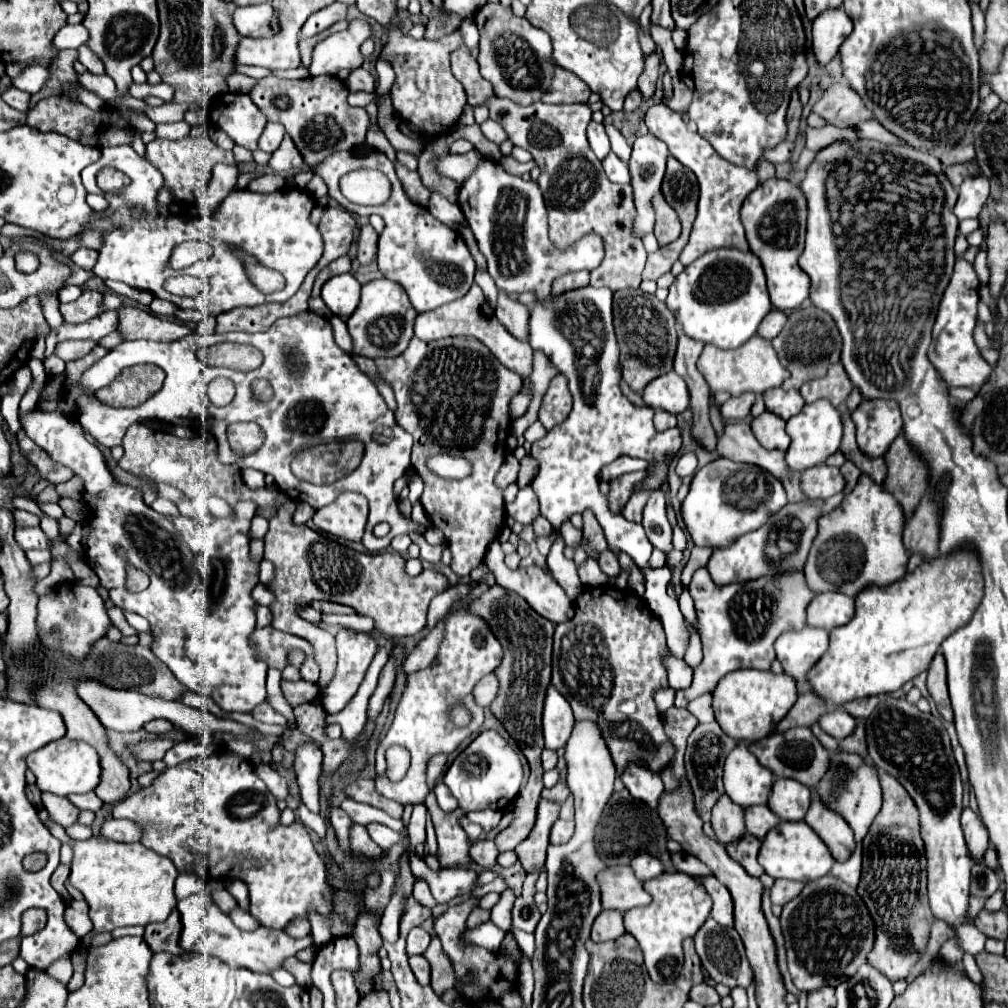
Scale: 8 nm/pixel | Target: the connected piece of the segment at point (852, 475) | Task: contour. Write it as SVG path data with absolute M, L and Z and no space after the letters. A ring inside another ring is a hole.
M847 461L843 467L839 467L841 469L841 473L843 473L843 477L845 477L845 481L847 481L847 487L845 487L845 493L849 493L853 487L855 487L855 483L857 483L857 479L859 479L859 475L861 475L861 471L859 471L859 467L855 467L851 461Z

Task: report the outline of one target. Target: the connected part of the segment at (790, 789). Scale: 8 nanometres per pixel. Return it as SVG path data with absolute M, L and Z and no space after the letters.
M777 779L767 805L783 821L801 821L811 805L811 789L799 785L799 781Z

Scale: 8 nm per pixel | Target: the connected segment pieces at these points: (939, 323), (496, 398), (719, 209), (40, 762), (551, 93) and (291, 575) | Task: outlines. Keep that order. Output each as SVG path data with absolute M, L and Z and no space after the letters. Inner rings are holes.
M959 259L955 263L953 277L941 297L937 319L933 325L933 331L937 333L933 337L931 349L929 349L929 361L935 365L939 377L949 387L971 387L975 391L981 389L983 383L987 383L987 377L991 375L989 363L981 357L977 345L973 343L973 325L977 317L977 301L979 301L979 279L971 263Z
M413 337L405 353L401 353L395 359L377 359L375 363L379 375L387 381L387 385L391 385L395 393L397 399L395 417L399 425L413 435L413 469L425 483L421 505L427 511L429 519L435 523L435 527L439 527L445 533L445 539L453 555L451 569L457 575L465 577L471 573L471 569L475 569L483 561L489 541L495 539L495 535L499 533L505 521L503 491L495 487L493 477L505 459L505 441L511 425L509 401L519 391L521 377L517 373L511 373L499 361L495 361L495 357L491 357L491 351L483 343L465 337L447 337L429 343ZM435 453L451 453L469 459L473 463L471 477L461 481L451 481L433 475L425 467L425 461Z
M663 103L649 107L649 111L645 115L645 125L649 127L649 133L653 133L663 143L667 143L669 153L675 159L679 159L685 167L689 167L697 175L697 181L701 187L699 213L693 223L693 229L691 229L689 243L681 251L679 261L687 267L693 261L697 261L701 255L705 255L707 251L713 251L719 247L735 247L739 251L749 251L749 245L745 239L745 229L739 219L739 209L741 209L745 197L759 185L757 175L749 169L743 169L743 167L737 167L737 165L731 165L729 161L725 161L711 147L711 143L707 143L699 133L691 133L685 127L685 121L681 119L679 113L671 111Z
M61 737L53 743L45 745L43 749L29 753L27 767L37 777L35 785L41 791L49 791L49 793L65 797L69 793L89 793L99 785L101 765L99 765L97 757L99 757L97 751L91 745L87 745L85 741L71 741L67 737Z
M487 3L475 13L481 33L479 67L481 75L493 85L497 97L507 97L517 105L543 103L587 103L591 89L573 73L567 73L551 61L551 41L545 31L533 27L527 19L513 15L511 7Z
M285 501L283 507L269 519L269 531L265 535L265 553L263 559L275 565L275 577L267 589L275 595L275 601L269 605L273 621L271 627L283 633L297 635L311 643L315 651L315 663L319 665L319 689L327 685L335 673L337 651L335 637L309 621L299 617L299 609L307 607L311 601L335 601L353 607L361 615L375 619L377 631L389 637L407 637L415 635L425 627L425 615L429 601L449 589L449 579L437 571L423 571L417 577L405 573L405 557L399 553L357 553L345 545L335 543L323 533L309 529L307 525L293 523L295 503Z

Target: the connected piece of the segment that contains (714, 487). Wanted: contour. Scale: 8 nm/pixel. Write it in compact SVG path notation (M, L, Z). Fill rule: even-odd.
M719 457L695 473L689 495L681 503L681 517L695 545L719 549L729 547L737 537L759 529L771 515L785 507L785 503L787 497L783 483L775 475L757 465L735 463Z

